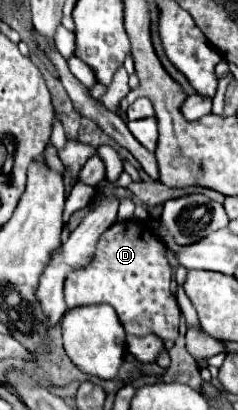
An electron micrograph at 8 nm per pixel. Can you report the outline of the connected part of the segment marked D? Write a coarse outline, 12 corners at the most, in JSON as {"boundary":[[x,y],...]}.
{"boundary":[[116,222],[64,284],[128,334],[178,338],[166,244]]}

